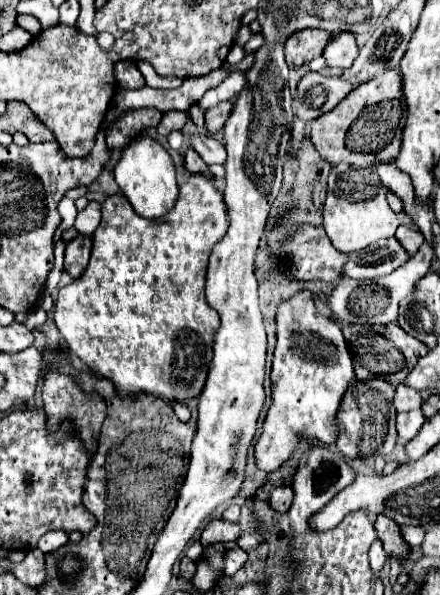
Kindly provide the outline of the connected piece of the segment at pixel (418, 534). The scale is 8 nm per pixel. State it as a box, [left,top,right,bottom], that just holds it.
[400,525,424,547]

